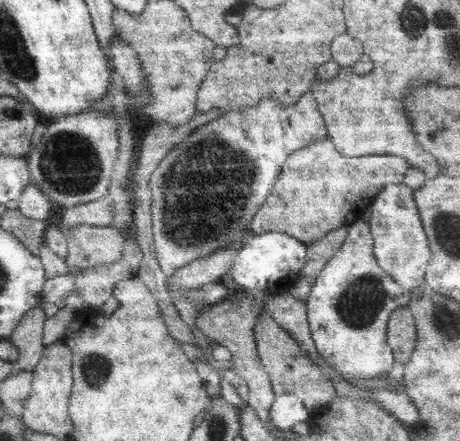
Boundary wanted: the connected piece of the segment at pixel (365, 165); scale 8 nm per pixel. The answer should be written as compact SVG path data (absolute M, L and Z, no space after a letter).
M327 137L299 149L287 159L272 192L252 219L252 235L281 232L308 245L365 215L379 191L387 184L403 182L405 171L411 166L403 157L343 157L335 149L336 145Z

